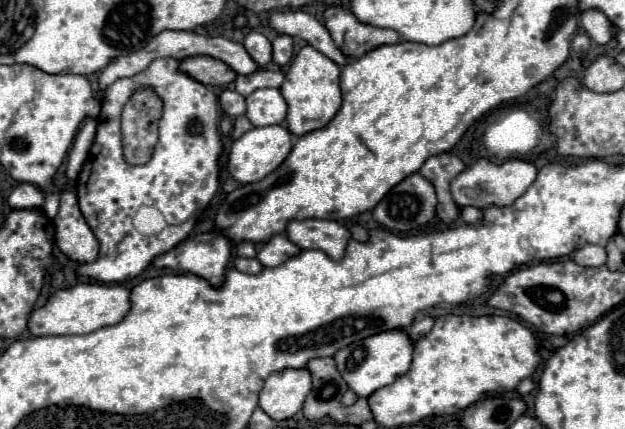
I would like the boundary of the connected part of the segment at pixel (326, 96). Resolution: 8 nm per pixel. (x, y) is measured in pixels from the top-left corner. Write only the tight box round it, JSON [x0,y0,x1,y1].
[280,45,342,137]

